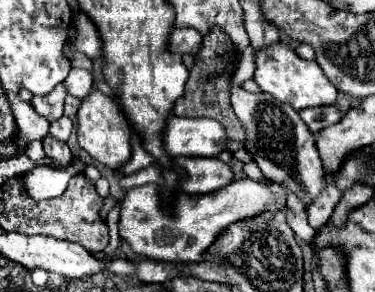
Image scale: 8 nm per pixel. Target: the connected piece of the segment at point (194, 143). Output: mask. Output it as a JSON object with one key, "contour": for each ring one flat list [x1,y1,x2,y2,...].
{"contour":[[170,115,162,139,164,151,170,157,216,157,226,149,224,127,214,119,186,119]]}

